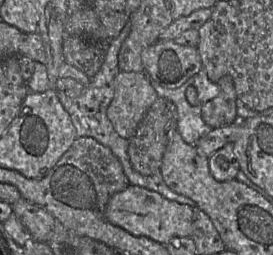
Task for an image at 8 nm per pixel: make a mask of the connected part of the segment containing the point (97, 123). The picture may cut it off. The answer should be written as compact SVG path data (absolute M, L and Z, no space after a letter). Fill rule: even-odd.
M130 19L119 33L118 36L113 38L106 45L106 55L102 66L99 71L93 76L89 77L91 80L89 84L85 87L84 92L78 98L70 98L62 92L57 92L59 100L63 105L64 109L69 114L73 125L75 126L78 137L91 137L102 145L108 147L116 158L120 161L123 171L131 185L143 186L153 191L160 193L162 196L171 201L176 201L188 206L197 207L196 203L190 198L178 194L172 191L163 181L163 178L160 173L156 173L152 176L144 176L133 169L129 156L128 156L128 147L129 140L122 138L114 129L111 121L109 120L106 111L110 105L113 96L114 96L114 80L117 74L121 71L119 68L119 52L121 45L125 38L128 36L131 31Z

